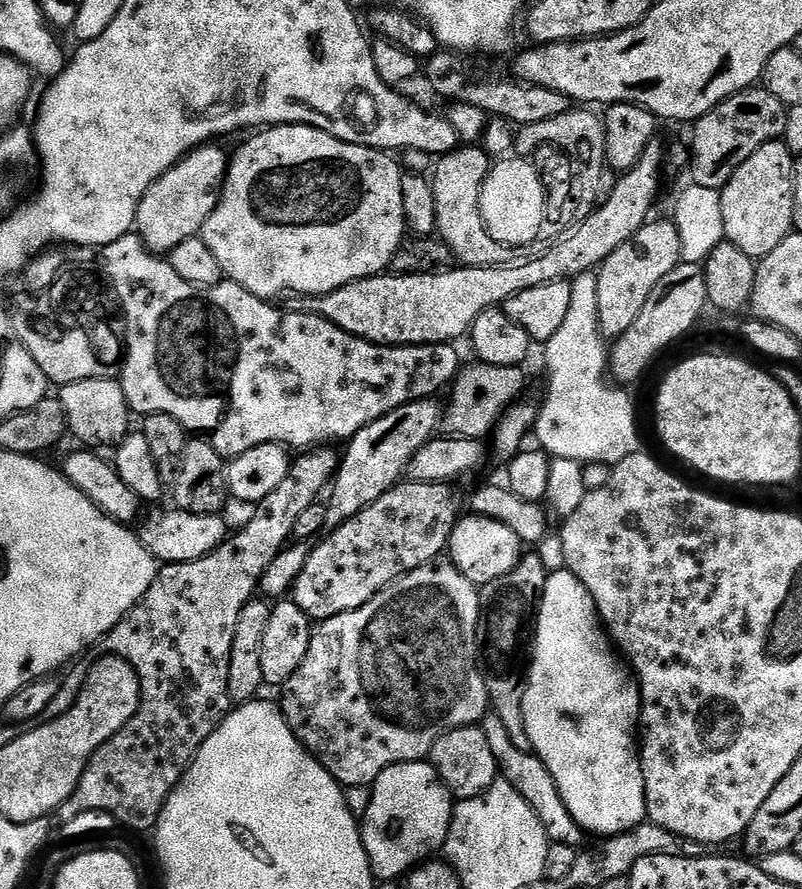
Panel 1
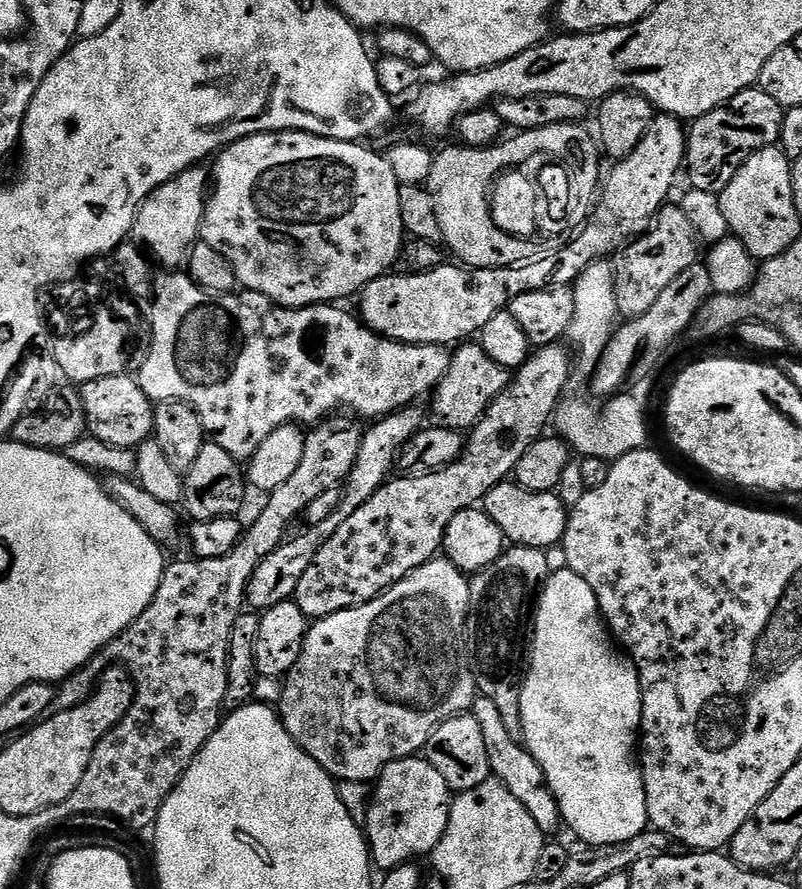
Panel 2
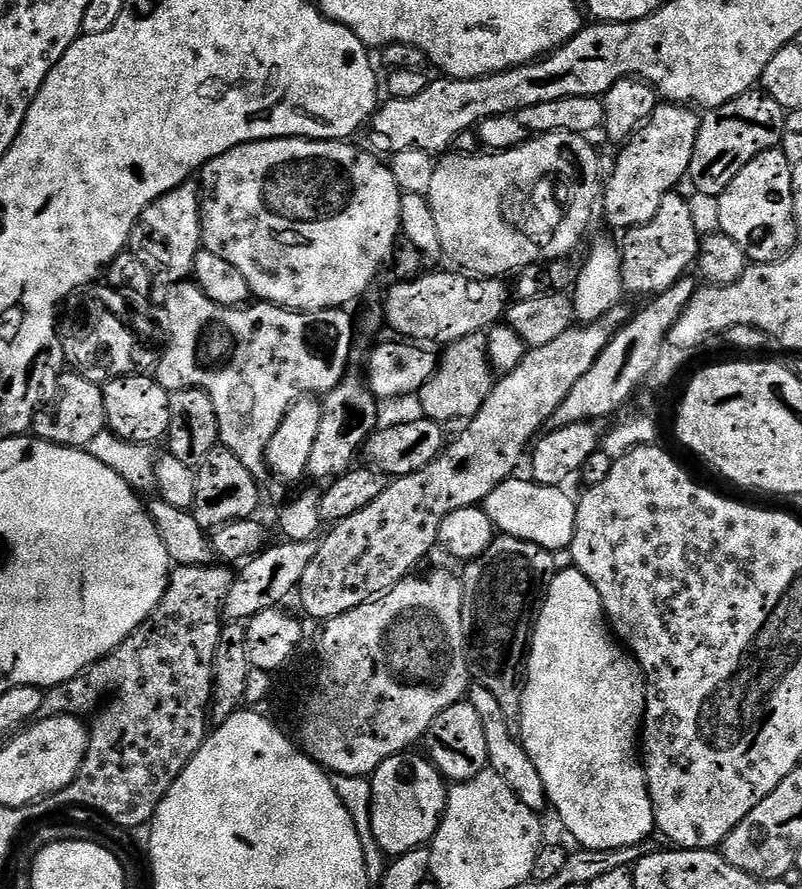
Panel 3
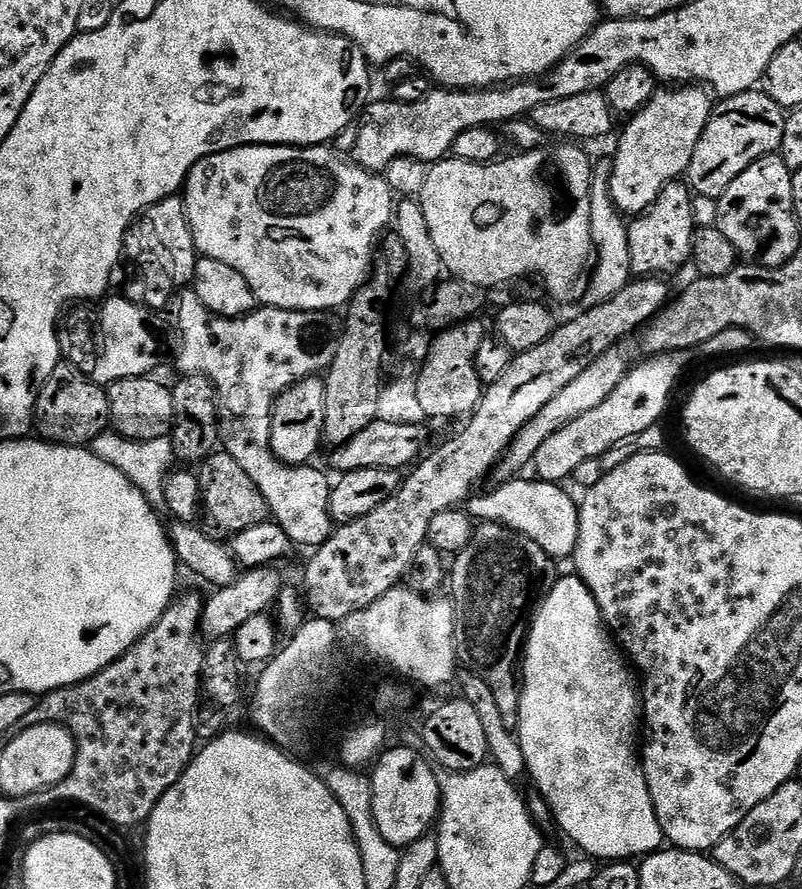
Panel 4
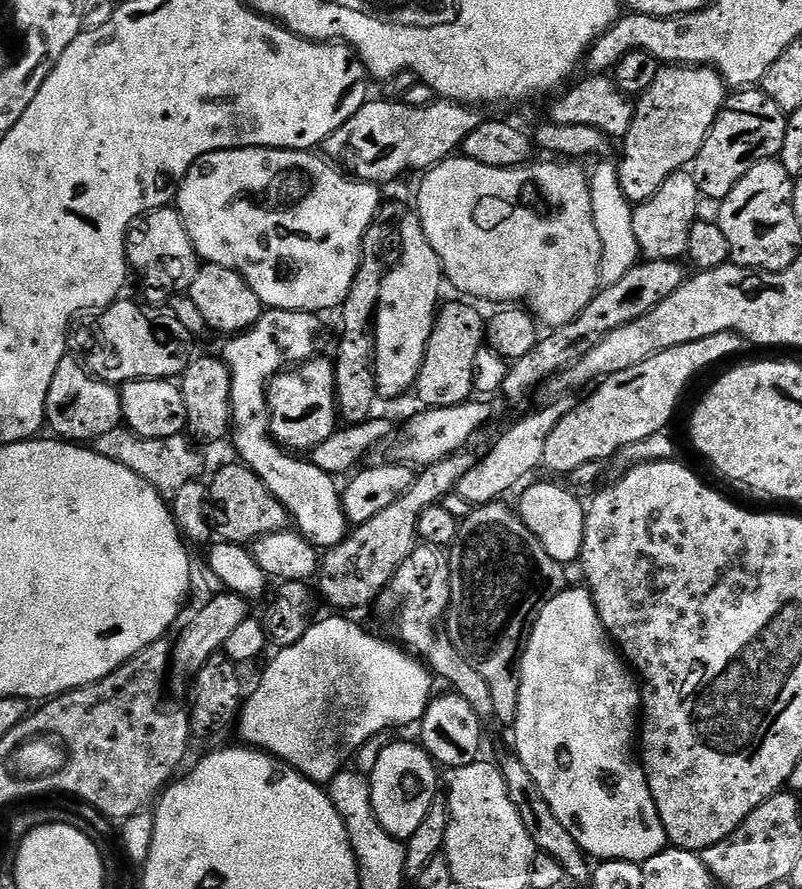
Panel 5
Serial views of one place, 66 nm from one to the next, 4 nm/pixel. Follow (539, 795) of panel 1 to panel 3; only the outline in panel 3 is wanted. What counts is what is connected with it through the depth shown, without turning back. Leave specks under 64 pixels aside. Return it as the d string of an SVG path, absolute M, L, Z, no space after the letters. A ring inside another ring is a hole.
M473 683L468 689L466 700L474 706L474 710L478 710L482 721L482 731L486 734L488 768L496 772L498 778L502 778L502 782L506 782L506 786L514 790L514 794L518 794L518 802L522 802L522 806L530 806L530 810L537 814L543 813L543 808L546 808L546 797L542 778L538 778L538 766L534 766L530 754L526 754L513 725L506 722L506 714L502 714L502 706L498 698L494 698L490 690Z

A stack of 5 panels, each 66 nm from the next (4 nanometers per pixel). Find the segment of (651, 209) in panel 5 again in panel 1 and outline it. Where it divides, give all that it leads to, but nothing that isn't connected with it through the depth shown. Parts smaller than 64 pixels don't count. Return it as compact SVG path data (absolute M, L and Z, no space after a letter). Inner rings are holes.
M649 219L648 223L634 234L610 258L606 258L595 273L596 278L596 323L601 336L615 338L626 334L638 314L642 314L642 306L654 294L654 286L670 274L682 262L684 247L680 241L680 230L675 223L668 220Z

